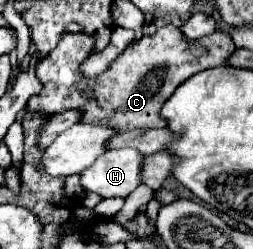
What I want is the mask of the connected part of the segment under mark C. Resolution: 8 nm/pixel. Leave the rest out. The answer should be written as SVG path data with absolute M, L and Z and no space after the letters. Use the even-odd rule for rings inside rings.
M163 25L157 29L157 33L143 35L133 45L125 47L125 51L109 65L105 73L95 79L87 79L81 75L79 67L85 57L93 55L93 37L63 35L57 49L47 53L47 57L37 63L35 73L43 89L29 99L27 107L31 113L41 113L43 117L69 109L81 109L81 123L105 125L107 121L107 125L117 129L117 133L131 129L159 129L165 127L159 111L171 93L193 73L227 65L233 51L235 45L223 31L189 41L175 25Z

